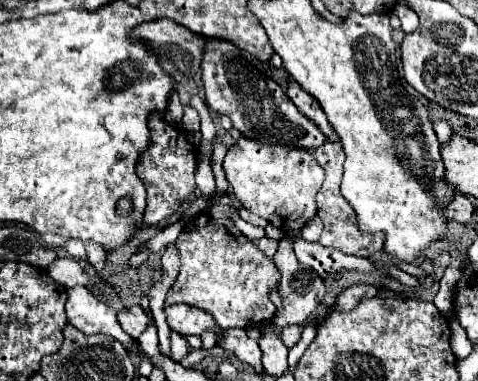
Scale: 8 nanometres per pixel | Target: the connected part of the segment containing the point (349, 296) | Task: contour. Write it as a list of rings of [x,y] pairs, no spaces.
[[[365,284],[349,286],[349,288],[343,290],[343,294],[337,298],[337,302],[335,302],[335,310],[337,310],[337,312],[353,310],[363,298],[371,298],[371,296],[375,296],[375,294],[377,294],[377,290],[371,288],[371,286],[365,286]]]

